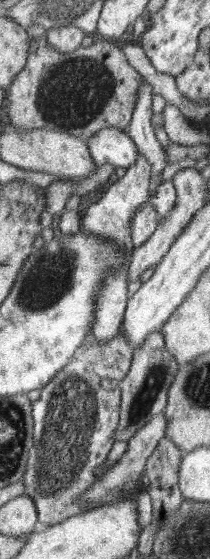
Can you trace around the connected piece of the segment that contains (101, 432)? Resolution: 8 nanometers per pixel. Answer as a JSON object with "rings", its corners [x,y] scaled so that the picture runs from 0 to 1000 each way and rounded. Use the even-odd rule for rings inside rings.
{"rings":[[[586,589],[510,614],[443,612],[433,619],[386,621],[338,649],[195,696],[190,712],[157,719],[171,794],[105,860],[119,869],[110,884],[157,893],[190,918],[190,943],[276,939],[643,882],[652,864],[614,860],[610,868],[514,882],[505,889],[376,896],[529,839],[519,814],[557,789],[548,775],[576,746],[576,683],[624,662],[638,626]],[[471,835],[500,843],[462,846]]]}

